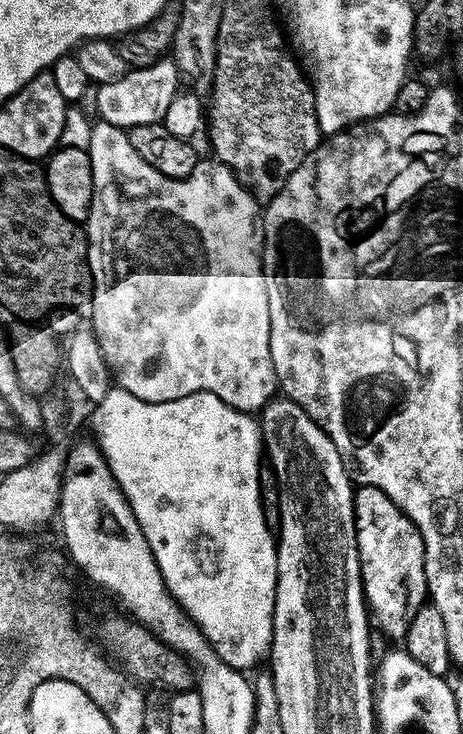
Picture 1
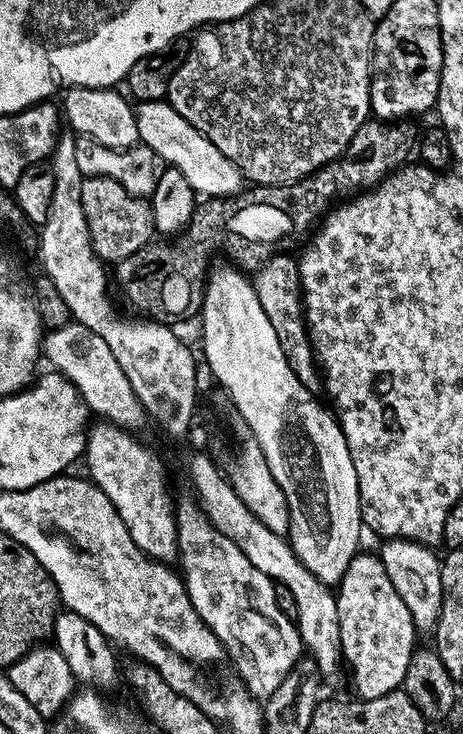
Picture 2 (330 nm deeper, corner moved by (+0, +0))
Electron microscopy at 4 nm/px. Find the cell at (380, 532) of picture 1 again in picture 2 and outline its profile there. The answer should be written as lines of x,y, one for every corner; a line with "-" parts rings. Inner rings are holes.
361,551
346,566
346,574
340,579
337,600
338,622
341,626
341,657
352,671
352,684
356,687
355,695
361,700
373,700
385,696
388,692
397,691
406,678
406,668
410,663
413,649
417,647
418,633
410,618
410,610
406,610
406,602
398,598
398,590
394,590
394,582
386,574
386,566
382,566
379,555

